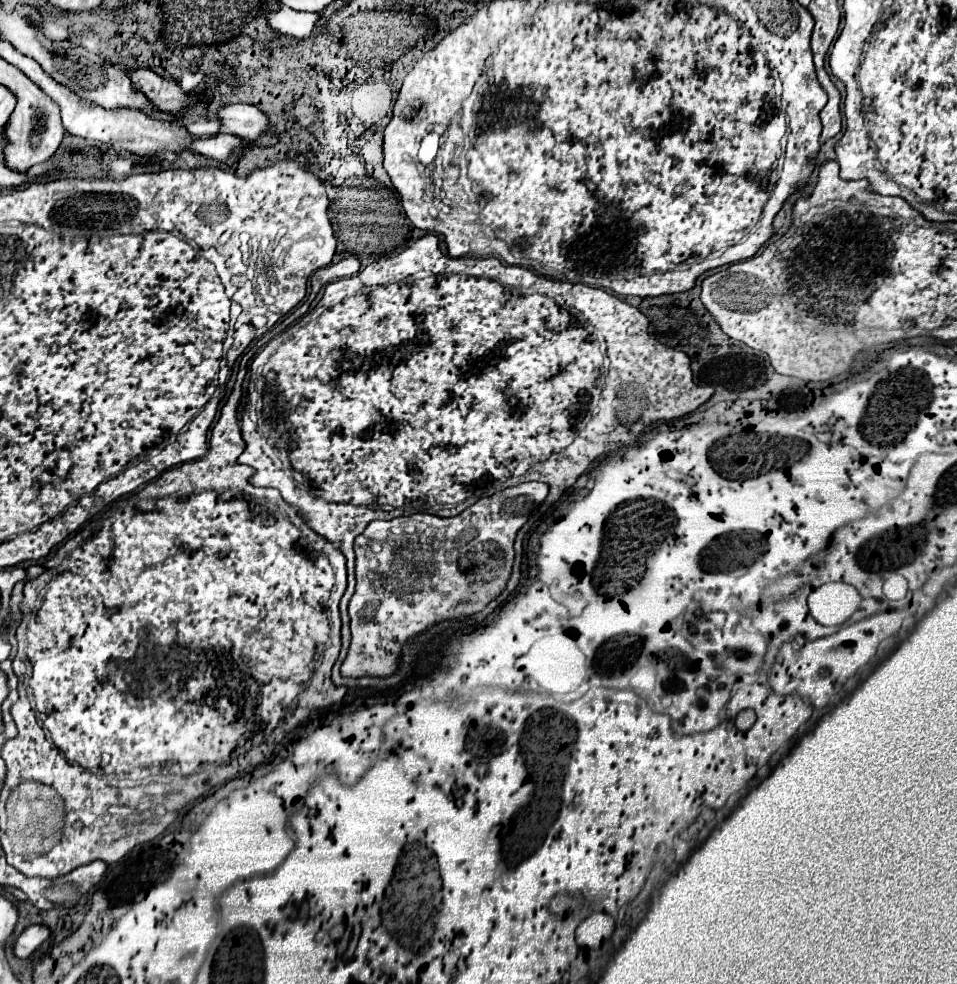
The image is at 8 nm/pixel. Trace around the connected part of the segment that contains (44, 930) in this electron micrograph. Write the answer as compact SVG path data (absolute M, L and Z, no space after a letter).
M32 925L14 943L14 953L16 957L30 957L48 939L50 939L50 929L46 925Z

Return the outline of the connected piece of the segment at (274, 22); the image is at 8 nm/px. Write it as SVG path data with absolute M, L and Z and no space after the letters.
M282 7L280 11L272 11L268 15L268 23L272 29L280 31L280 33L290 33L298 39L308 39L312 35L318 33L318 25L320 25L322 15L320 13L306 13L306 11L294 11L288 7Z

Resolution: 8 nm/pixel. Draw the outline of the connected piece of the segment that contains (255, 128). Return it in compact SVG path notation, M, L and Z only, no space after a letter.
M228 105L218 111L224 133L258 139L270 129L270 117L256 105Z

